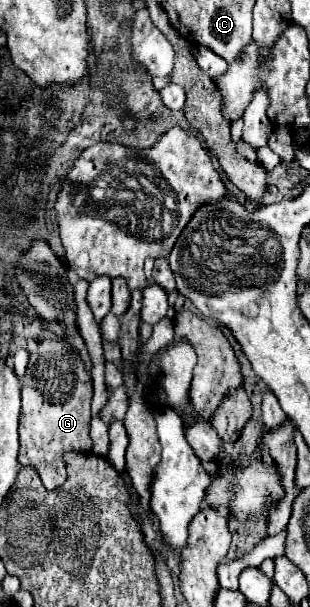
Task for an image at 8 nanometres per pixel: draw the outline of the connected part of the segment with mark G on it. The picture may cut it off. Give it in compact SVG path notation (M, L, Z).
M43 339L37 345L37 351L29 357L29 367L23 377L23 411L19 419L19 463L31 465L43 481L47 491L57 489L65 481L65 465L61 461L65 451L89 453L93 449L93 441L89 437L89 421L91 421L91 397L93 397L93 379L89 369L85 367L79 351L67 339Z

